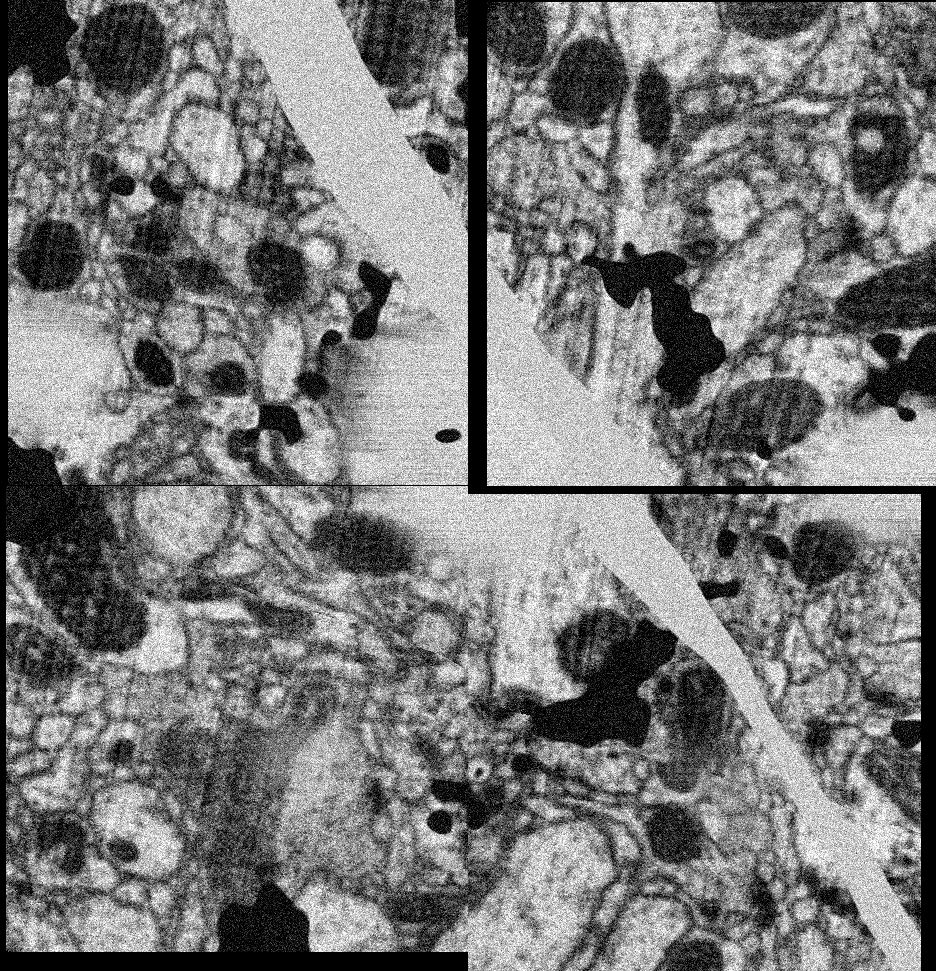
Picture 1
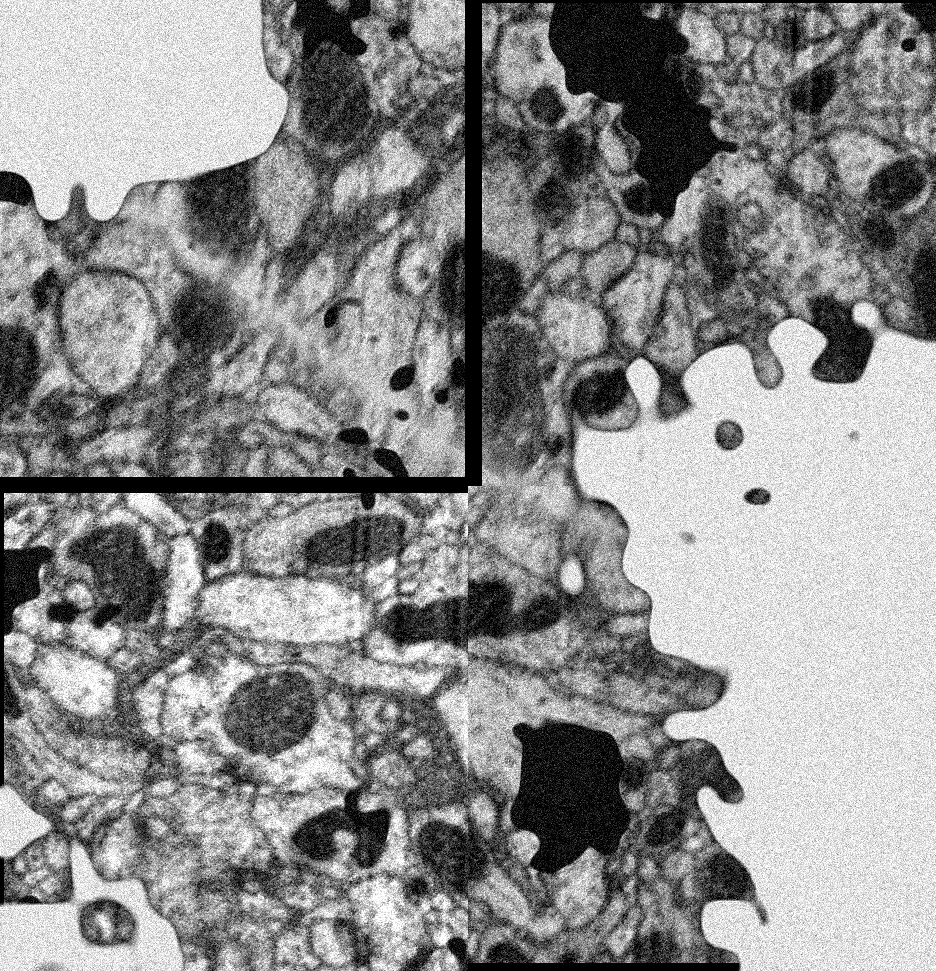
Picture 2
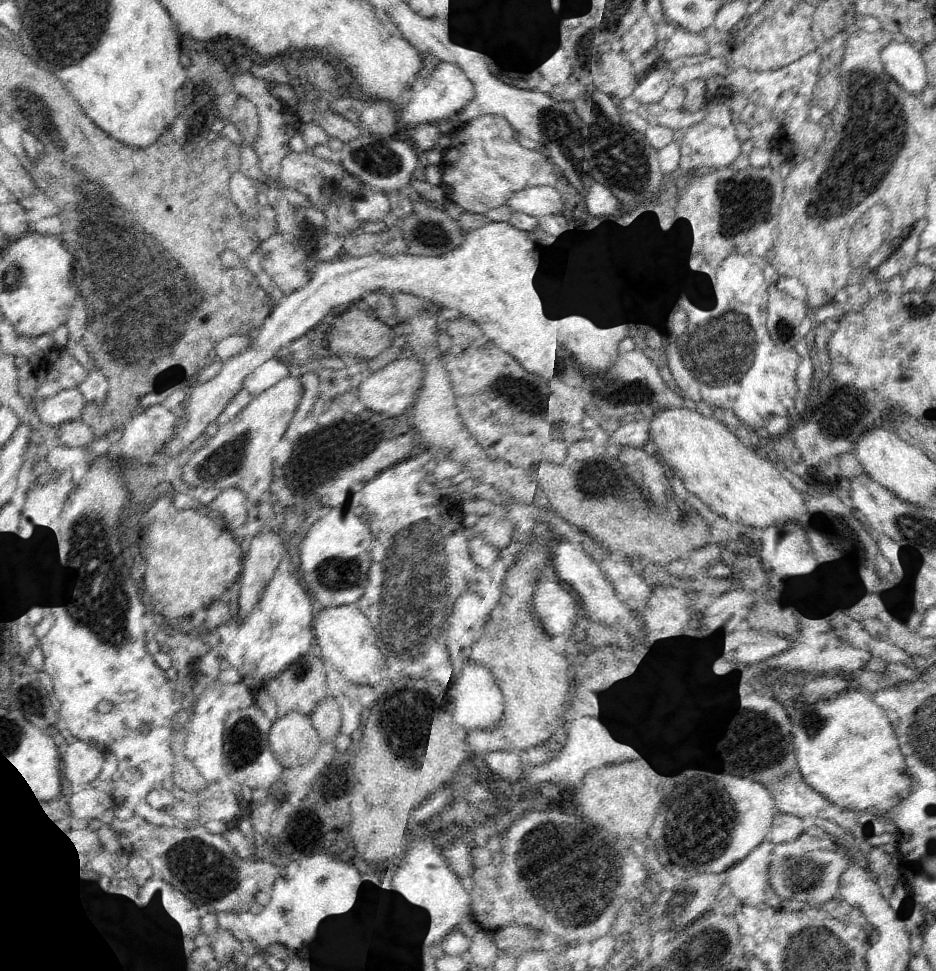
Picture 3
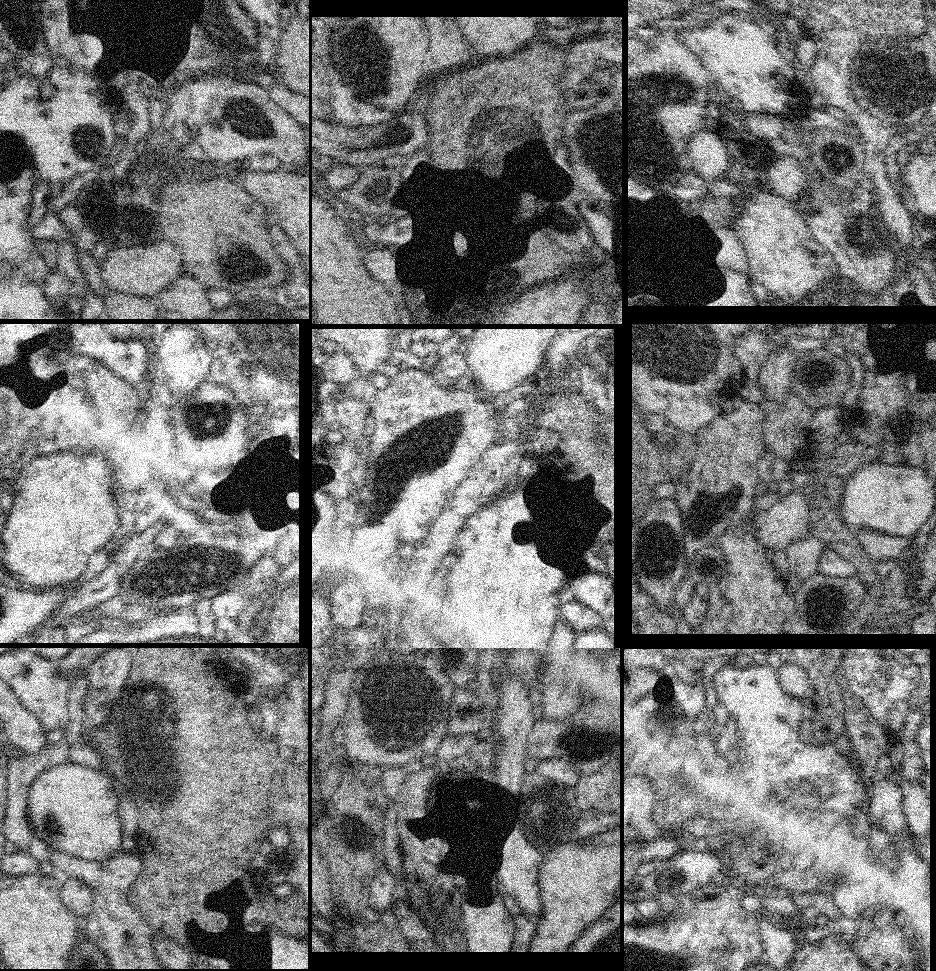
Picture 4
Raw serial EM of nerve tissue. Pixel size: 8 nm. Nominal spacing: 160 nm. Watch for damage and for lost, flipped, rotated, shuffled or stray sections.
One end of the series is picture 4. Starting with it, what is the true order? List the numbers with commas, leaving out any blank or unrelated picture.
4, 2, 3, 1

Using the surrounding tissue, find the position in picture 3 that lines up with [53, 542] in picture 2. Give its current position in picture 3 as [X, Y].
[921, 594]

